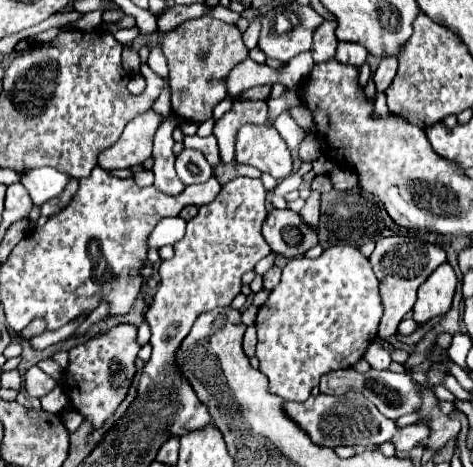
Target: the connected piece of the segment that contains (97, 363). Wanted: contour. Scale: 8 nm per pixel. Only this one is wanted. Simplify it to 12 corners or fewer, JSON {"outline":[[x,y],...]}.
{"outline":[[135,325],[69,349],[63,389],[103,427],[129,393]]}

